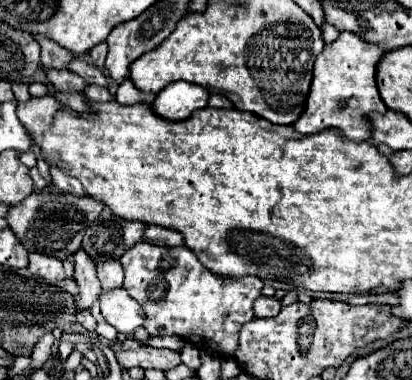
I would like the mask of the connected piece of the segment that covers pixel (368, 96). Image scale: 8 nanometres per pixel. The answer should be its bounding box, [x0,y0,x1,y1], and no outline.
[293,32,387,142]

